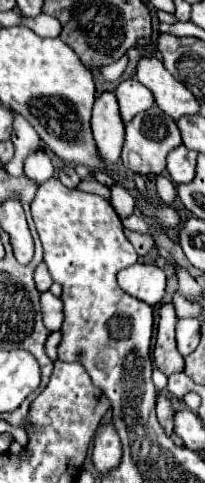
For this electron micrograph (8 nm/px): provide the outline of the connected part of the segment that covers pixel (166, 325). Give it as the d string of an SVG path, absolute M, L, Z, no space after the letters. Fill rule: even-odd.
M164 303L158 309L158 331L156 331L156 345L154 345L154 365L164 373L172 375L184 369L184 357L176 349L174 339L174 327L176 327L176 315L172 303Z

